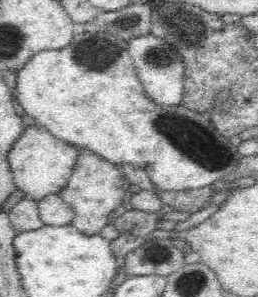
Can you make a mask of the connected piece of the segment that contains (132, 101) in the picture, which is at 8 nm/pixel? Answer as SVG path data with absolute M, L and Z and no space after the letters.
M78 28L75 33L77 35L69 47L61 51L41 51L16 71L16 101L35 123L45 126L59 140L77 149L89 149L119 169L123 165L143 169L153 188L159 192L188 192L211 187L236 171L241 153L219 133L207 115L187 109L183 104L163 107L147 97L127 51L127 40L107 33L100 33L97 40L91 40Z

